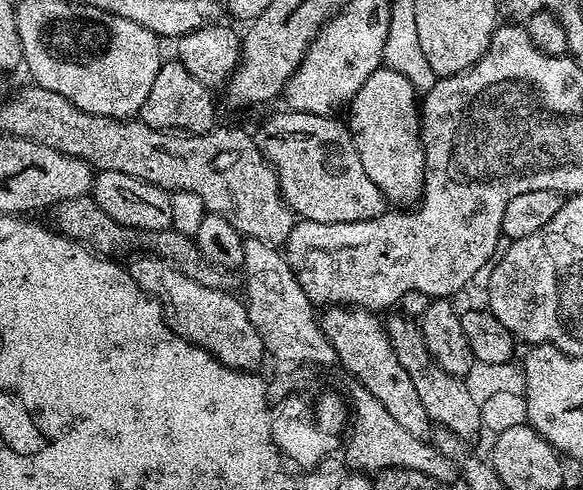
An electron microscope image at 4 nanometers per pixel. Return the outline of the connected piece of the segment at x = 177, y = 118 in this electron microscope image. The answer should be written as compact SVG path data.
M176 61L162 62L159 73L155 73L155 82L151 85L151 93L147 93L147 101L143 101L139 112L140 122L146 123L156 131L202 135L214 130L218 122L217 111L213 108L214 92L204 87L183 65Z

